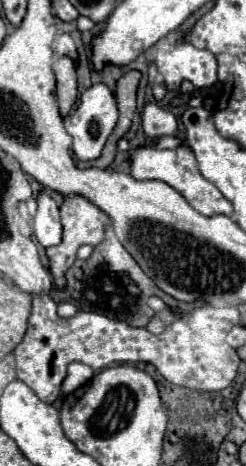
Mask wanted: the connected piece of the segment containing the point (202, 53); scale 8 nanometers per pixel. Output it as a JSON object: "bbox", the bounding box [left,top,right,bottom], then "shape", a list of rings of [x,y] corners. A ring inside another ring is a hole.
{"bbox":[152,32,216,90],"shape":[[[178,32],[164,36],[152,46],[152,62],[168,82],[168,90],[180,86],[186,78],[196,88],[212,86],[216,78],[216,58],[210,50],[194,48],[188,40],[178,38]]]}

